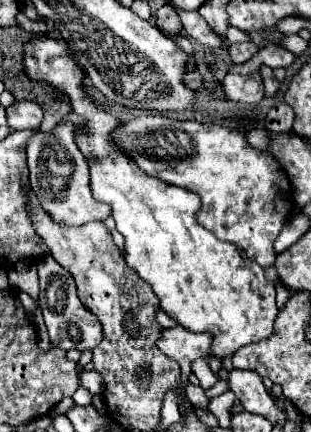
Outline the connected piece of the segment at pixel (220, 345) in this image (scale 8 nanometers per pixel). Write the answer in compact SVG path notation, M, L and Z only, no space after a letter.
M41 35L41 39L31 41L25 45L25 71L33 81L47 81L57 87L57 93L63 93L71 99L73 111L83 115L89 125L81 127L81 135L77 137L79 147L91 161L91 191L97 201L109 203L113 207L113 219L117 223L117 231L125 237L125 261L129 267L133 267L141 279L145 279L153 293L159 297L159 307L173 319L177 325L181 325L187 331L193 333L211 333L213 343L209 349L209 357L225 359L231 357L239 347L257 343L261 339L267 339L273 335L273 321L277 317L277 305L275 305L275 283L267 279L265 271L261 267L247 267L245 271L245 259L237 245L219 241L213 233L209 233L205 227L197 223L197 207L201 207L201 201L195 193L189 193L187 189L177 189L175 185L165 185L163 181L157 181L155 177L145 177L125 153L121 155L121 149L117 149L109 141L109 133L119 125L119 119L111 113L101 111L83 91L83 69L75 63L75 59L67 53L65 43L53 41L47 35Z

